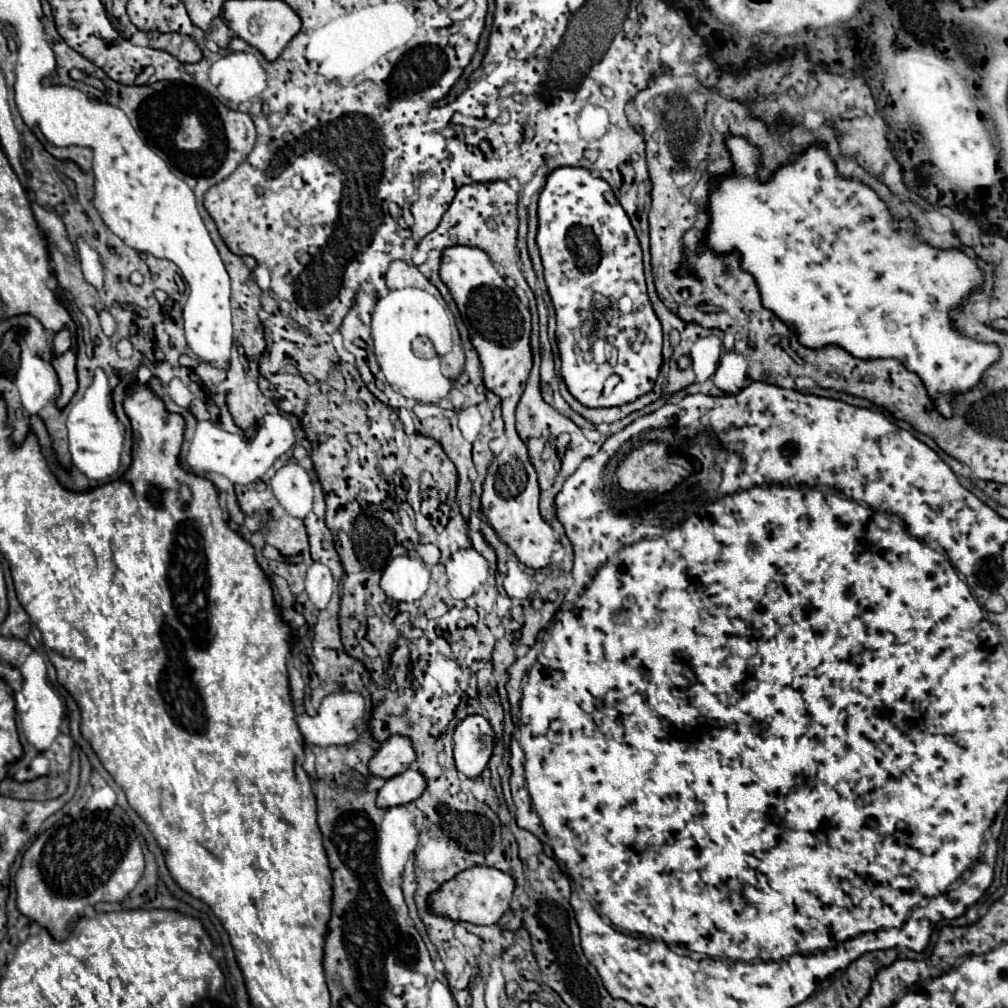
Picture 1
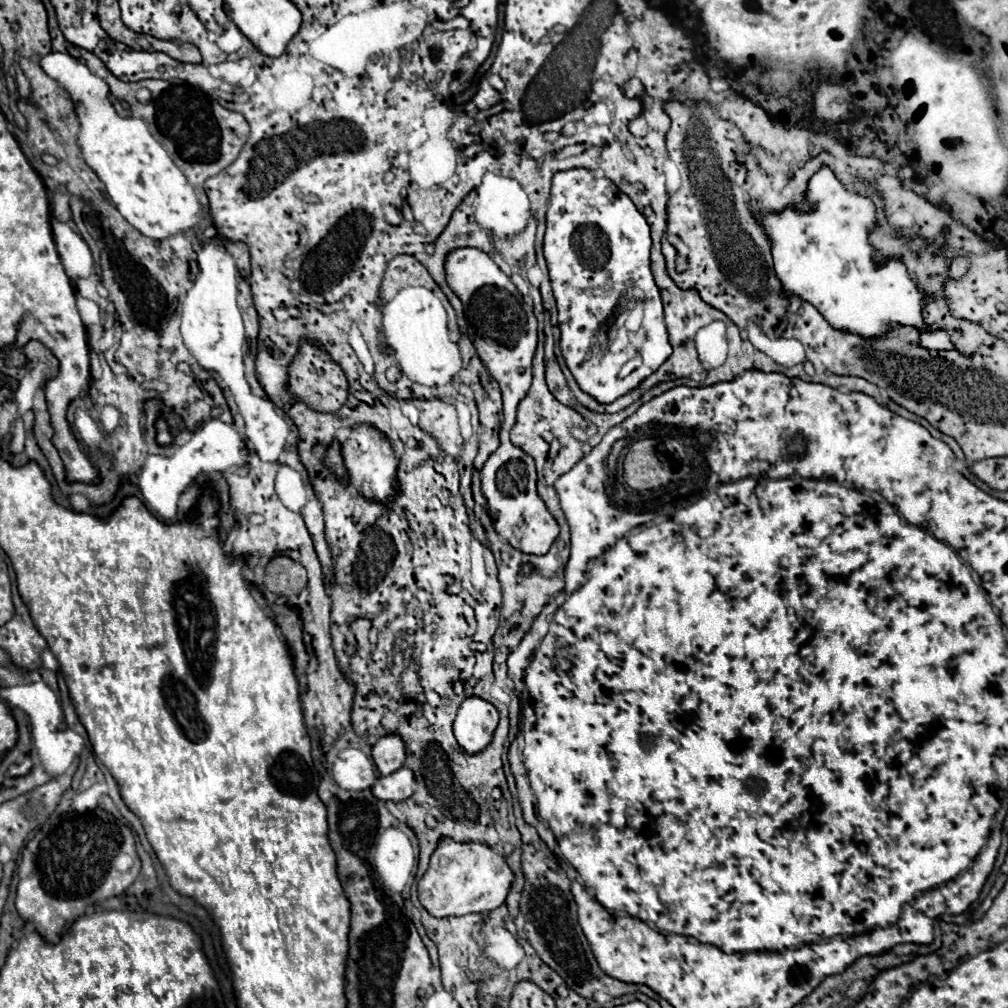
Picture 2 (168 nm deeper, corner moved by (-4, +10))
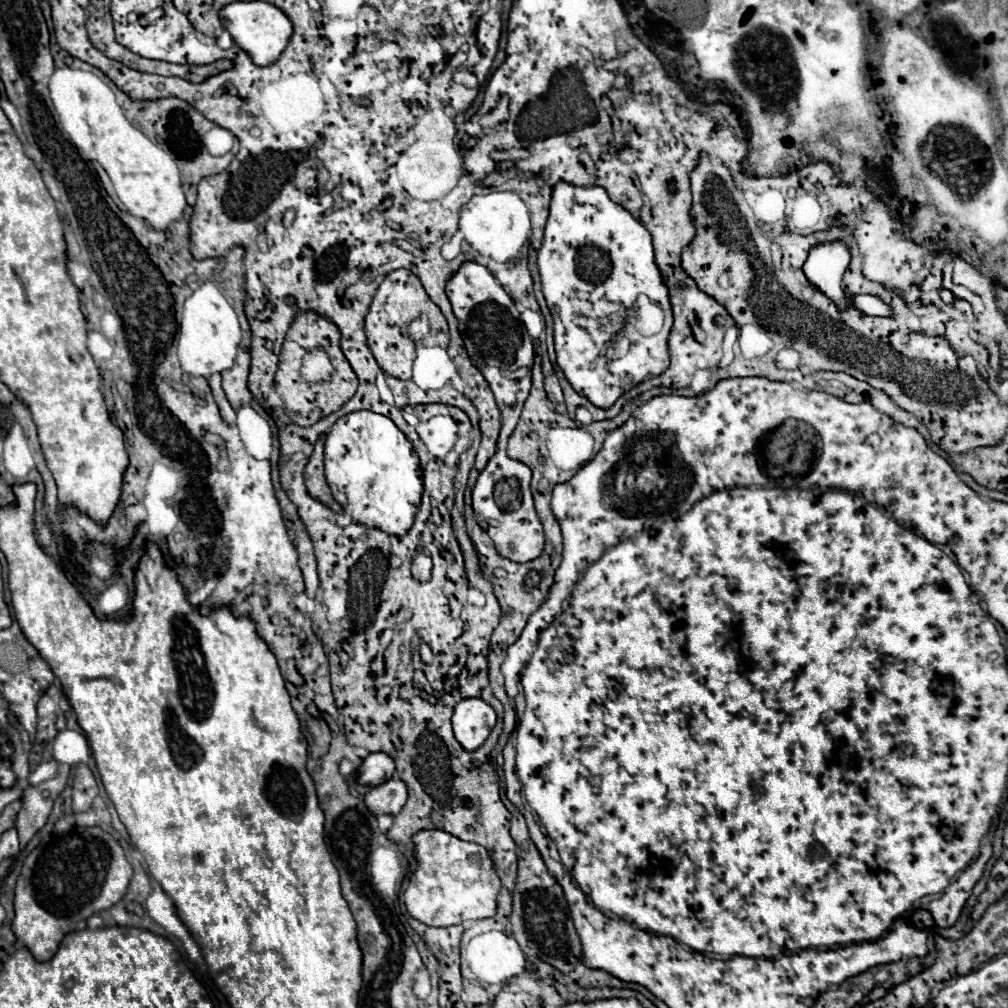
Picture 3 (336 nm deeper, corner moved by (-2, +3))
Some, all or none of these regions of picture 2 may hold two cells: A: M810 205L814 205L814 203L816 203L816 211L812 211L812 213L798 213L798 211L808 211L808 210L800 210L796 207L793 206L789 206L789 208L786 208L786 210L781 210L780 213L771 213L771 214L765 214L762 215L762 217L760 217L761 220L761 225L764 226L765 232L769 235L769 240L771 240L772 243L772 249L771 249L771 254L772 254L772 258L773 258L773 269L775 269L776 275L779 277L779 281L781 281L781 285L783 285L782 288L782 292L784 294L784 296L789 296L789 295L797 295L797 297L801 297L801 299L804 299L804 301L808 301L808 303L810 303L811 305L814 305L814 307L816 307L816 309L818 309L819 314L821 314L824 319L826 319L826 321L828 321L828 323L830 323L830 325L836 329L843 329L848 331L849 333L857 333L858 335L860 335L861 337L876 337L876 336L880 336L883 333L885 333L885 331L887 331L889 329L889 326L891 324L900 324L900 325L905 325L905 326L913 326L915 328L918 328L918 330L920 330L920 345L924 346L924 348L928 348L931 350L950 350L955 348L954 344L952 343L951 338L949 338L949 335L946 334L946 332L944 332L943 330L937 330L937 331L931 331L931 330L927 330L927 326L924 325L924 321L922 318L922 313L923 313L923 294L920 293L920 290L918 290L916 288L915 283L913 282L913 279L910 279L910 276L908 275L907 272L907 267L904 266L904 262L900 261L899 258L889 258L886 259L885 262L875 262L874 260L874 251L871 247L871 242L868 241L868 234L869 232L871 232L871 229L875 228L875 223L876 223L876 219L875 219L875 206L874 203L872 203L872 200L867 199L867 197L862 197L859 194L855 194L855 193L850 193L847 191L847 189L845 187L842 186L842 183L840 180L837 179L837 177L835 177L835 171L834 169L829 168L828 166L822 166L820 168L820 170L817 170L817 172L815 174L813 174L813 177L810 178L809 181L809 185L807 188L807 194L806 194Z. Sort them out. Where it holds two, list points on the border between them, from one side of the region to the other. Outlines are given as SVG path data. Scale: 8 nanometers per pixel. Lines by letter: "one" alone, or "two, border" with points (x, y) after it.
A: one

